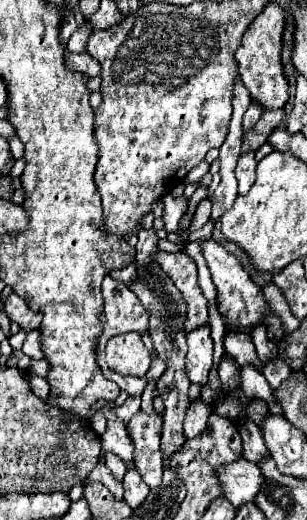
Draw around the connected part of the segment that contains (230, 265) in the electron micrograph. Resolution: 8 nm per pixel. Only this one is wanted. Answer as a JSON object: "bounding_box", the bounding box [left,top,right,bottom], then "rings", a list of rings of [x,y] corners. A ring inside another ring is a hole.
{"bounding_box":[199,237,285,341],"rings":[[[209,237],[209,239],[201,239],[199,245],[201,245],[201,251],[203,251],[205,259],[207,259],[209,271],[211,271],[211,275],[213,275],[213,281],[215,281],[215,287],[217,287],[217,309],[219,309],[223,321],[229,322],[236,330],[242,330],[242,327],[243,329],[249,329],[249,327],[255,327],[259,321],[263,321],[263,323],[267,325],[267,335],[269,335],[269,339],[279,341],[279,339],[285,335],[283,323],[269,311],[269,307],[267,307],[267,303],[265,303],[265,297],[263,297],[263,293],[261,293],[261,287],[257,287],[257,285],[249,279],[249,275],[247,275],[247,271],[243,271],[241,263],[239,263],[233,255],[229,255],[229,253],[225,251],[225,247],[219,245],[219,243],[217,243],[215,239],[211,239],[211,237]]]}

